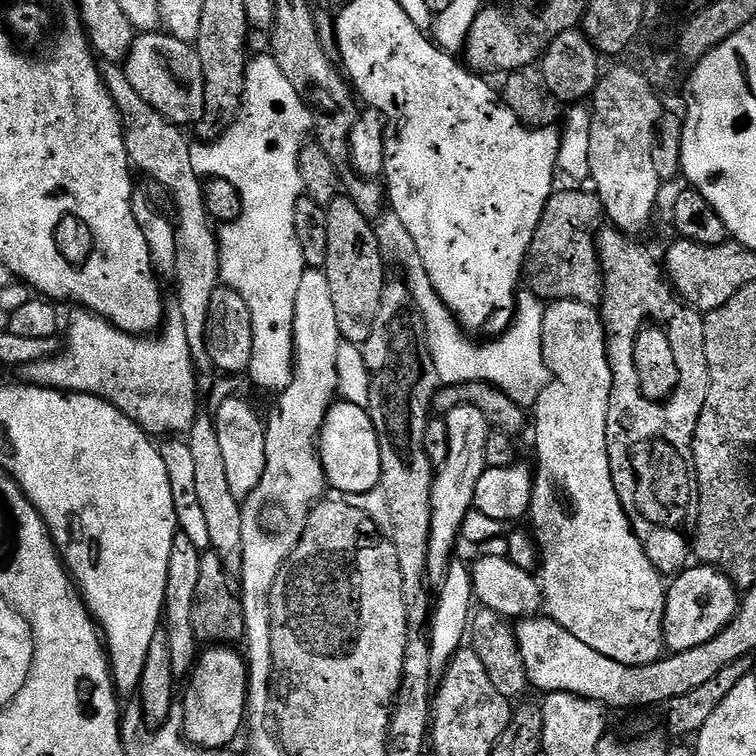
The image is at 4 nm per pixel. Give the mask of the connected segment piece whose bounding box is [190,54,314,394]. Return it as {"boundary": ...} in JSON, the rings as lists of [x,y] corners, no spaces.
{"boundary":[[[264,54],[247,61],[244,103],[233,125],[215,142],[198,140],[191,143],[190,164],[201,178],[221,177],[222,170],[216,164],[232,164],[236,160],[236,172],[229,173],[227,179],[241,194],[242,210],[236,221],[225,223],[218,232],[220,283],[223,287],[235,290],[250,310],[250,322],[254,326],[254,362],[248,367],[247,379],[252,379],[258,387],[273,394],[283,392],[294,367],[294,301],[306,267],[302,246],[298,246],[298,234],[294,230],[294,210],[302,195],[298,158],[300,149],[313,132],[312,111],[305,106],[304,99],[296,93],[294,86],[290,86],[290,81],[286,74],[282,74],[276,59],[270,54]]]}

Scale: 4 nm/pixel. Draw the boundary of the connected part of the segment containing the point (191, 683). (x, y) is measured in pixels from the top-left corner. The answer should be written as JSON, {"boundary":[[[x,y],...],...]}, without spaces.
{"boundary":[[[208,646],[203,649],[197,655],[196,667],[192,669],[190,675],[187,677],[186,683],[188,683],[188,689],[182,692],[182,700],[184,696],[184,701],[182,701],[182,707],[184,710],[184,734],[187,736],[188,741],[191,744],[196,745],[197,748],[211,748],[213,750],[219,750],[219,748],[224,748],[227,744],[232,744],[236,740],[236,735],[241,735],[242,729],[246,724],[246,713],[248,711],[248,666],[243,655],[240,656],[236,653],[237,649],[232,646]]]}

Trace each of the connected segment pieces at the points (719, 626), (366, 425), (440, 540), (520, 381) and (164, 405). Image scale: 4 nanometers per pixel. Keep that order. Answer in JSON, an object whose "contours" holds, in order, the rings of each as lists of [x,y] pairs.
{"contours":[[[[707,566],[685,568],[666,588],[665,649],[675,654],[682,650],[694,650],[694,646],[702,646],[710,642],[710,638],[718,638],[718,634],[726,630],[726,626],[730,626],[730,622],[740,611],[741,599],[736,585],[724,572]]],[[[349,402],[333,403],[328,416],[324,419],[324,429],[318,441],[320,458],[324,462],[324,479],[329,485],[337,488],[337,493],[371,492],[380,482],[380,447],[378,434],[372,428],[372,420],[365,409]]],[[[458,406],[454,410],[450,410],[443,417],[446,422],[446,430],[450,434],[450,454],[446,454],[446,462],[441,468],[435,469],[434,487],[432,490],[432,517],[430,518],[430,542],[428,543],[428,575],[427,579],[432,582],[443,580],[444,575],[448,573],[448,567],[452,564],[456,548],[456,540],[461,539],[460,527],[466,518],[466,514],[473,511],[474,504],[472,499],[477,499],[478,485],[483,481],[484,473],[488,468],[486,462],[486,442],[488,441],[488,433],[490,425],[486,414],[482,414],[482,410],[478,410],[478,406]]],[[[385,214],[380,217],[375,230],[381,249],[404,267],[402,276],[412,292],[412,301],[424,320],[432,365],[434,370],[438,370],[441,385],[481,380],[483,384],[492,384],[502,390],[525,410],[535,409],[538,398],[550,379],[542,350],[545,301],[533,292],[521,291],[516,298],[516,314],[512,318],[511,326],[501,336],[480,342],[484,344],[475,344],[472,341],[475,339],[460,327],[451,310],[442,302],[442,298],[438,298],[430,282],[430,274],[426,274],[422,266],[422,258],[414,246],[414,238],[410,238],[400,219]]],[[[76,306],[71,310],[73,312],[66,316],[68,341],[63,341],[55,356],[30,362],[25,368],[19,369],[19,379],[37,388],[55,388],[57,392],[84,392],[87,396],[100,396],[103,400],[109,400],[118,410],[122,410],[122,414],[135,420],[153,438],[188,433],[198,415],[198,376],[194,371],[190,342],[186,342],[186,322],[182,322],[180,309],[175,306],[167,309],[163,325],[155,338],[141,338],[139,335],[124,332],[109,320],[95,316],[89,309]]]]}

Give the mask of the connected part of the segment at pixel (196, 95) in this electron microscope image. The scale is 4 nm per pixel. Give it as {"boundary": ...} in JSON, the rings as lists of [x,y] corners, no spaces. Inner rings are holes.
{"boundary":[[[157,30],[137,35],[132,49],[122,62],[130,86],[138,90],[142,97],[158,114],[162,114],[171,124],[195,125],[202,118],[204,110],[204,79],[202,62],[198,62],[195,47],[187,40],[169,36],[167,31]]]}

